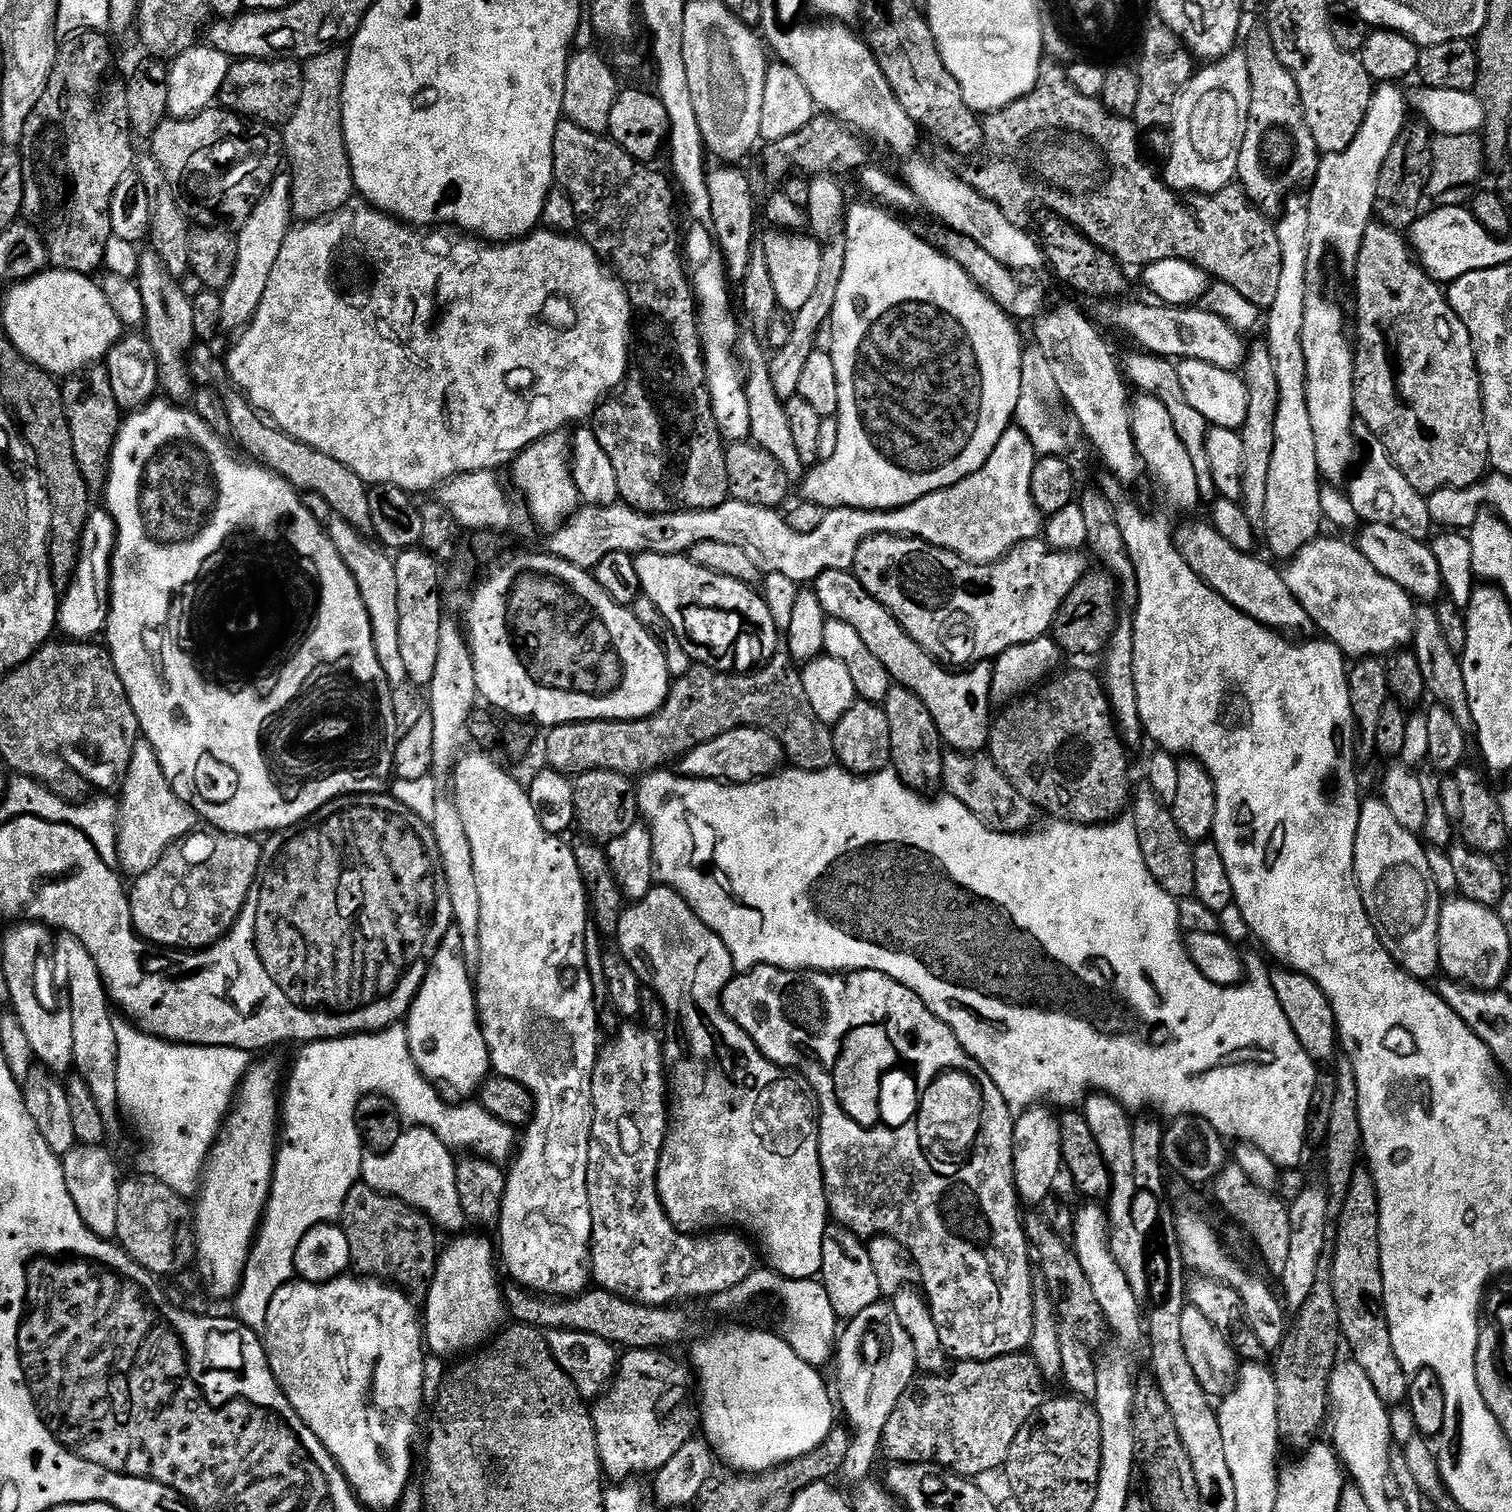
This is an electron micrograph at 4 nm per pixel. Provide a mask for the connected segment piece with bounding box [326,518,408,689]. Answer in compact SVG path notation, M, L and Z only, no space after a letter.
M333 519L326 531L338 554L342 554L342 562L350 566L350 572L358 582L358 590L362 594L362 602L366 602L370 626L374 630L374 650L378 650L378 662L382 662L382 670L386 670L388 685L394 689L407 684L406 666L402 663L402 650L398 647L398 574L393 557L379 543L371 539L368 541L364 537L367 535L349 520Z

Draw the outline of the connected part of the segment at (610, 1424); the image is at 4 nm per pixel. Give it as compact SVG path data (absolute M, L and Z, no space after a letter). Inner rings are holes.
M634 1348L625 1351L623 1355L619 1357L618 1367L616 1374L612 1378L611 1384L608 1385L603 1396L599 1397L595 1401L594 1407L591 1409L592 1424L596 1428L596 1449L600 1455L600 1463L603 1471L608 1472L612 1476L620 1476L616 1478L624 1478L628 1471L632 1472L649 1472L649 1474L655 1474L660 1471L662 1466L666 1466L666 1462L670 1462L670 1458L674 1456L676 1451L687 1442L687 1440L693 1437L692 1424L688 1421L688 1399L693 1399L694 1396L694 1376L690 1371L689 1365L684 1364L680 1360L675 1360L672 1356L667 1356L667 1351L657 1350L655 1348Z

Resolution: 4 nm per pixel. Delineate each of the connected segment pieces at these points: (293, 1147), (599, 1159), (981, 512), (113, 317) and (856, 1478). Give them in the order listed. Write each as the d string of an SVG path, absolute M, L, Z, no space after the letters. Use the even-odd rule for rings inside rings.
M403 1023L391 1024L381 1032L339 1036L337 1040L313 1040L301 1048L304 1049L293 1062L292 1073L289 1076L287 1073L286 1087L282 1092L282 1123L278 1128L276 1169L272 1171L268 1205L264 1207L264 1218L260 1222L252 1250L248 1253L244 1277L234 1297L235 1315L240 1323L257 1330L264 1327L274 1294L278 1294L280 1287L296 1276L298 1242L302 1242L304 1235L314 1226L335 1221L344 1208L346 1194L350 1194L352 1187L361 1179L360 1167L366 1148L356 1128L356 1107L362 1097L379 1092L381 1096L392 1100L392 1105L400 1113L400 1119L405 1125L430 1130L447 1148L464 1148L460 1150L467 1150L483 1160L507 1161L518 1144L517 1129L491 1116L478 1102L447 1104L440 1097L441 1089L433 1081L427 1080L414 1062L408 1045L408 1029Z
M621 1023L616 1037L604 1049L599 1049L596 1065L591 1070L592 1129L588 1151L588 1201L592 1219L590 1276L599 1287L618 1296L627 1296L641 1304L668 1306L683 1301L680 1300L683 1296L709 1298L735 1287L758 1268L758 1252L736 1230L713 1231L712 1248L708 1248L703 1235L679 1232L664 1213L656 1175L664 1138L668 1134L670 1084L666 1079L661 1037L656 1037L650 1029L638 1023Z
M1010 426L1002 434L998 446L994 446L994 454L990 454L982 470L970 474L962 482L926 494L913 504L889 508L887 512L866 508L833 508L825 511L822 526L818 526L818 530L810 530L810 534L798 534L798 530L788 525L787 519L777 509L754 506L731 498L722 506L701 512L652 512L652 552L683 556L698 546L698 542L726 542L729 546L739 546L742 554L747 554L761 573L786 574L786 578L797 582L815 582L826 570L849 571L858 554L858 546L862 546L866 538L910 536L914 540L925 540L928 544L950 550L972 564L992 564L995 560L1001 560L1010 549L1017 548L1027 540L1035 540L1043 533L1046 517L1040 513L1038 506L1034 506L1034 494L1030 494L1030 481L1037 459L1034 446L1030 446L1030 438L1026 438L1020 428Z
M45 270L7 289L4 296L4 324L2 330L21 354L40 368L57 378L67 378L103 361L109 350L120 341L122 325L118 314L110 308L106 294L102 294L99 283L83 272Z
M878 1302L862 1314L851 1317L847 1321L848 1329L843 1329L838 1340L838 1351L834 1356L836 1364L836 1388L838 1404L844 1407L847 1427L851 1429L852 1444L848 1447L846 1462L842 1476L849 1480L849 1485L855 1486L862 1480L869 1479L876 1455L881 1455L880 1439L884 1433L886 1422L894 1410L900 1395L910 1387L918 1372L914 1342L910 1342L910 1334L898 1322L898 1314L892 1309L891 1303ZM872 1328L876 1335L876 1344L880 1347L881 1356L876 1356L872 1364L864 1360L860 1347L864 1344L864 1331Z

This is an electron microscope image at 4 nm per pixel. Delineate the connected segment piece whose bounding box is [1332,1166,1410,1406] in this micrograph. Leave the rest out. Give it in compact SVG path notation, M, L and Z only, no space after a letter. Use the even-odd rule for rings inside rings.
M1357 1167L1352 1175L1344 1205L1339 1216L1334 1220L1332 1250L1334 1256L1334 1266L1332 1267L1334 1302L1338 1306L1340 1335L1346 1345L1347 1355L1354 1362L1358 1362L1358 1366L1362 1366L1366 1378L1370 1378L1374 1390L1378 1390L1378 1398L1382 1398L1384 1404L1403 1405L1408 1399L1410 1373L1402 1366L1400 1353L1394 1350L1394 1342L1390 1342L1390 1322L1384 1309L1384 1273L1380 1257L1380 1199L1372 1173L1368 1171L1367 1167Z

